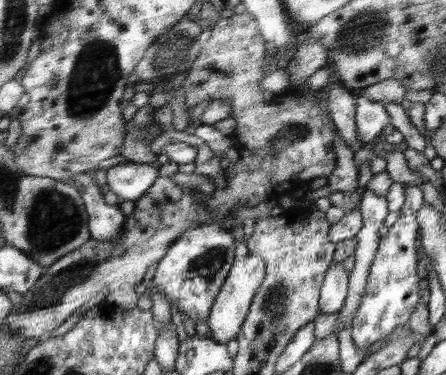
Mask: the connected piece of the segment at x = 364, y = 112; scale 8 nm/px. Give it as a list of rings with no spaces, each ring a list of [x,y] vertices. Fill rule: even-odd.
[[[357,95],[355,119],[357,133],[363,144],[373,141],[392,122],[382,103],[372,102],[369,98]]]

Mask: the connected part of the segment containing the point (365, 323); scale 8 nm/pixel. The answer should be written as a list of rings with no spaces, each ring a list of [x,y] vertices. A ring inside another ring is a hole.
[[[405,184],[407,190],[406,204],[400,209],[399,219],[389,228],[388,233],[379,238],[379,245],[376,249],[374,260],[370,270],[368,270],[368,284],[364,288],[364,294],[360,298],[360,306],[351,322],[351,338],[354,345],[358,349],[368,349],[370,345],[378,342],[378,340],[386,339],[392,333],[398,331],[404,325],[408,326],[411,315],[415,313],[418,307],[418,223],[419,211],[423,208],[422,192],[419,187],[414,185]]]

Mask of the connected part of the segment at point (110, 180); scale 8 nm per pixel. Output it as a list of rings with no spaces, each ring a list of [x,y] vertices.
[[[126,160],[125,163],[107,168],[106,180],[109,190],[117,194],[121,201],[137,201],[147,193],[159,178],[160,164],[137,163]]]

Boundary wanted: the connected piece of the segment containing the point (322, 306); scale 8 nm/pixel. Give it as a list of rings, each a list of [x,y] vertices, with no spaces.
[[[343,262],[331,264],[324,276],[319,296],[319,311],[322,314],[339,314],[346,306],[347,293],[350,289],[349,273]]]

